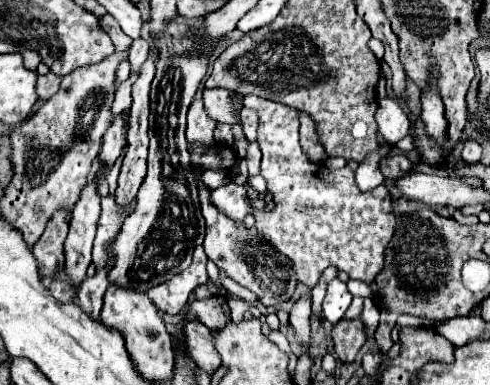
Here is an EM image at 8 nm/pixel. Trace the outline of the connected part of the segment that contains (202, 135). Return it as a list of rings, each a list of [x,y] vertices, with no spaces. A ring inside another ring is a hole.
[[[196,99],[188,111],[188,129],[186,129],[188,149],[192,149],[198,143],[204,147],[210,147],[214,143],[214,137],[212,137],[214,127],[216,127],[216,121],[210,119],[208,113],[204,111],[202,99]]]

